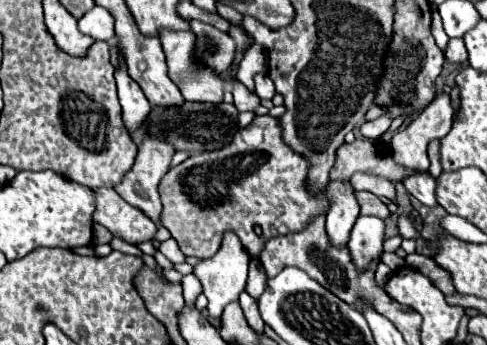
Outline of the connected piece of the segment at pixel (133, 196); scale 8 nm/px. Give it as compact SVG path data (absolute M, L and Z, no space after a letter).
M144 137L140 149L138 149L138 157L136 157L136 163L132 167L130 173L126 173L124 181L120 185L116 185L116 193L126 201L130 203L132 207L138 207L140 211L144 211L150 219L154 219L156 227L158 227L158 233L156 233L156 239L158 241L164 241L168 239L168 229L160 223L160 211L162 211L162 203L160 203L160 197L158 197L158 183L160 179L164 177L164 171L170 169L170 159L174 155L174 147L170 143L164 143L160 139L154 139L154 137Z

